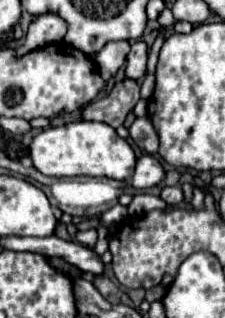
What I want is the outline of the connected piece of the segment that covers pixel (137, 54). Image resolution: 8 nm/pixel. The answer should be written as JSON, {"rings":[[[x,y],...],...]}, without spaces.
{"rings":[[[138,40],[132,44],[132,50],[126,60],[126,78],[140,80],[146,74],[146,58],[148,58],[148,46],[146,42]]]}

